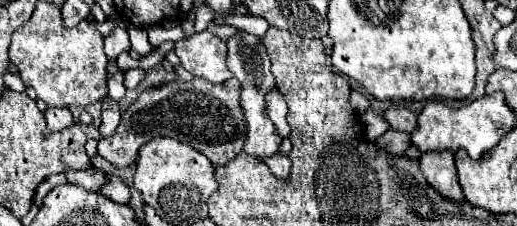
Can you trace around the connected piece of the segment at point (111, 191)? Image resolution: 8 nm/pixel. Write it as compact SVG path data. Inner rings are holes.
M107 174L105 176L107 180L109 180L109 184L107 186L103 186L103 188L99 188L97 192L99 194L103 194L103 196L107 196L107 198L111 198L113 202L119 202L119 204L129 204L129 188L127 188L127 184L119 178L119 176L115 176L115 174Z

